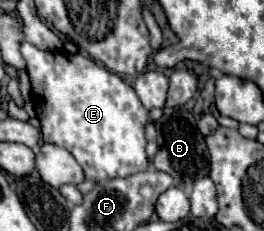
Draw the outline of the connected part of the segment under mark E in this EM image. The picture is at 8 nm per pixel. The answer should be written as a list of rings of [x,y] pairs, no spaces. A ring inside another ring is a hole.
[[[24,42],[20,52],[26,60],[44,142],[66,148],[82,166],[84,178],[92,182],[126,178],[148,170],[144,124],[150,118],[130,84],[80,52],[44,52],[30,42]]]

